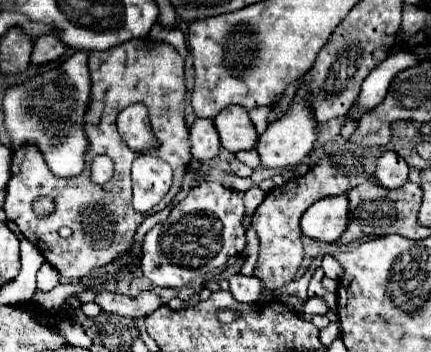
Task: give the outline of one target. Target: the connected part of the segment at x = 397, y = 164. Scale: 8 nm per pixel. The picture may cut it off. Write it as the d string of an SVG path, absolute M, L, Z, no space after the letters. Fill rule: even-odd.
M383 151L379 155L375 177L383 187L387 189L401 187L407 181L407 175L409 175L409 165L395 151Z

